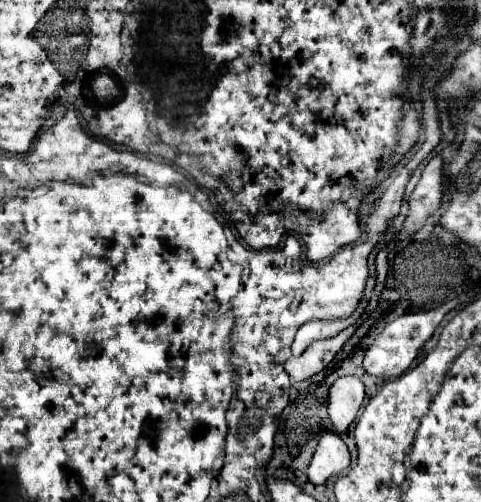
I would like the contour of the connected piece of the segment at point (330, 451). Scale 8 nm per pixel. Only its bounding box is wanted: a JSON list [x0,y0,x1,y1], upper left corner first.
[309,433,349,485]

